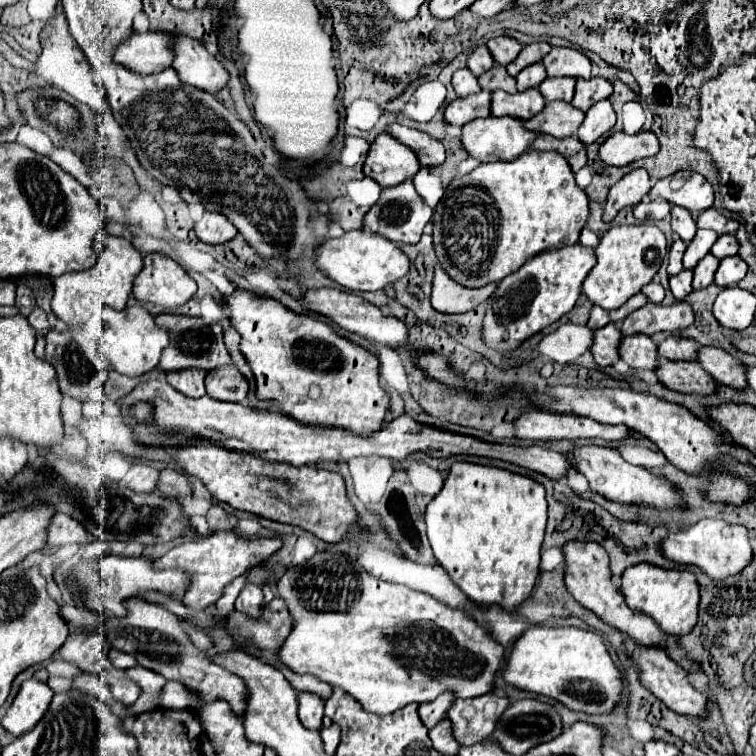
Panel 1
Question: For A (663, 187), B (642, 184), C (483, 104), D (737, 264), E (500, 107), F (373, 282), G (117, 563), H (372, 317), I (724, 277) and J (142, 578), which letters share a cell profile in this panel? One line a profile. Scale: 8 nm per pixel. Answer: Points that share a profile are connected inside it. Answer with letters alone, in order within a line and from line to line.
A
B
C
D I
E
F
G J
H

